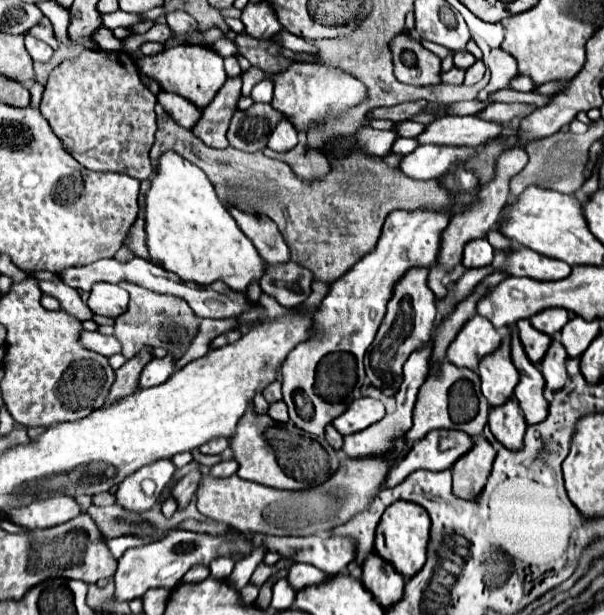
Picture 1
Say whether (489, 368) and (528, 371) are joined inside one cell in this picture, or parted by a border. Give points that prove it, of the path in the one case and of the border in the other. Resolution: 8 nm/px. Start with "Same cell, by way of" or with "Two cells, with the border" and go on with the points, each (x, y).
Two cells, with the border (512, 332), (511, 356), (520, 376), (520, 382), (516, 385), (513, 398)

